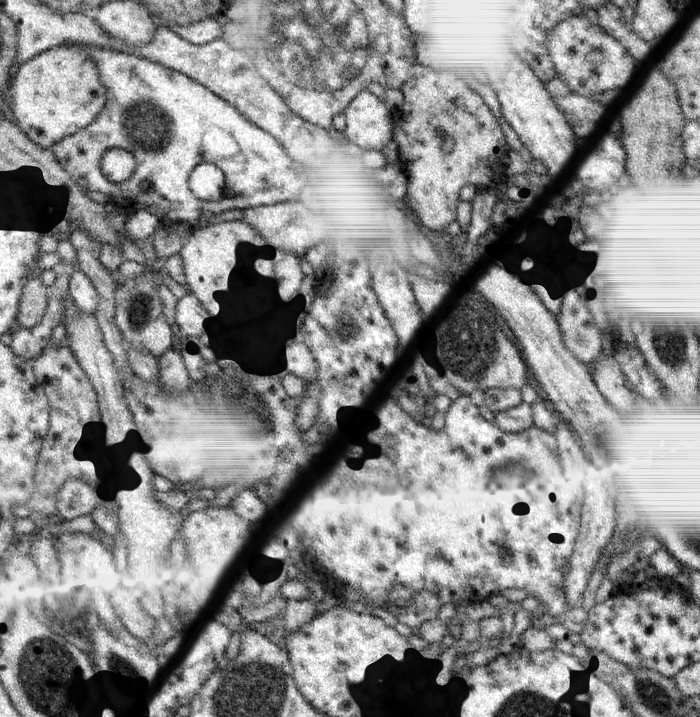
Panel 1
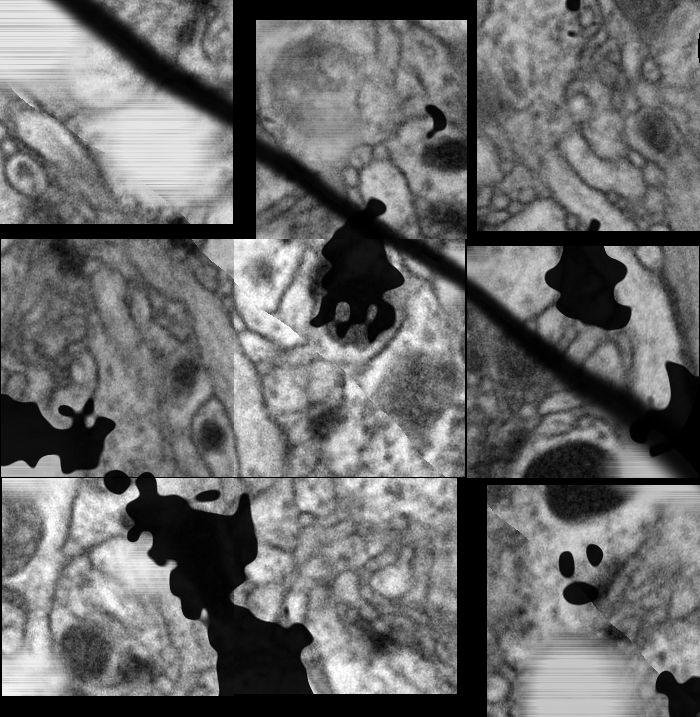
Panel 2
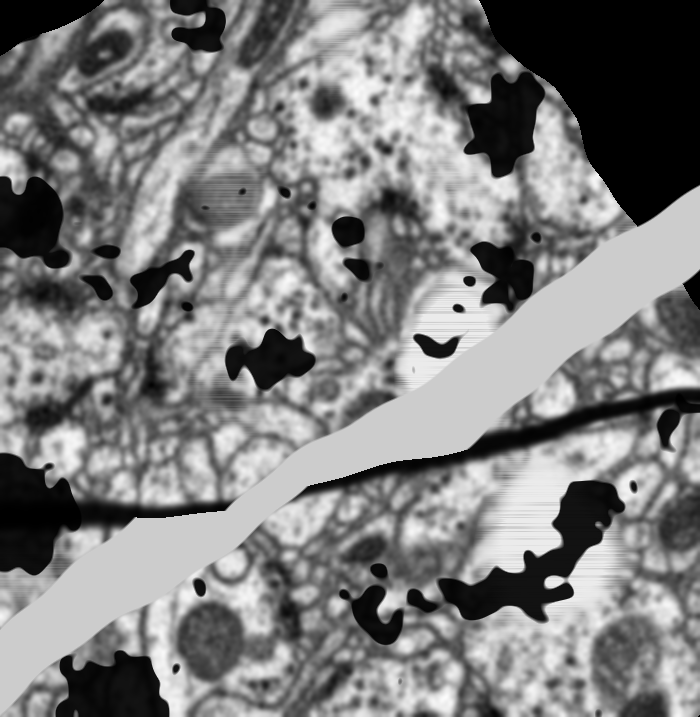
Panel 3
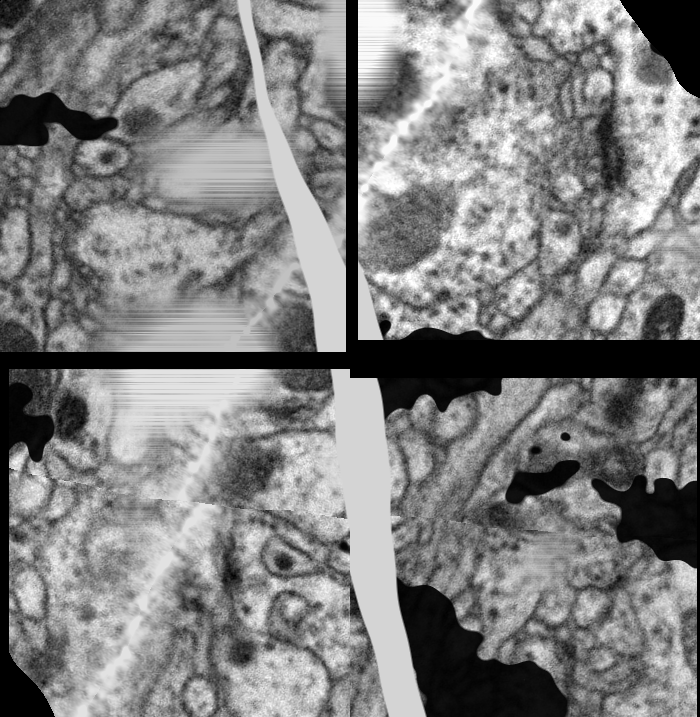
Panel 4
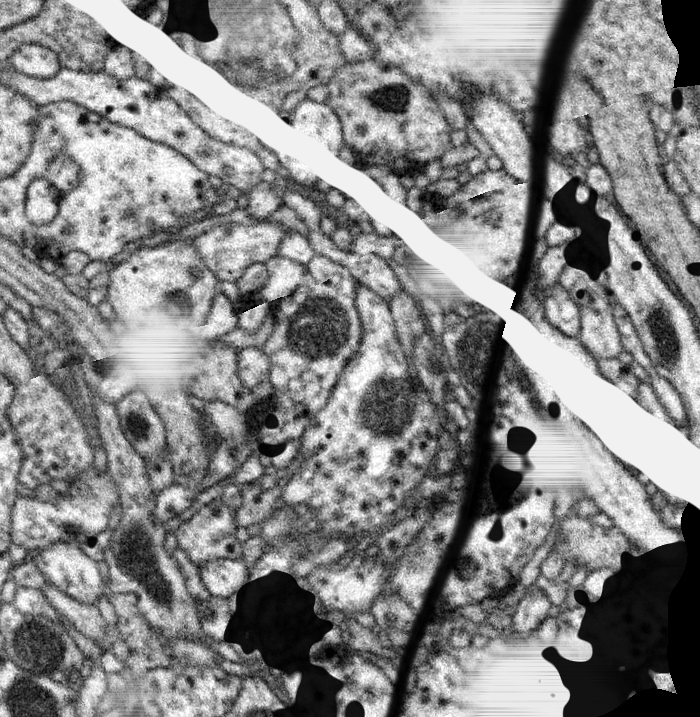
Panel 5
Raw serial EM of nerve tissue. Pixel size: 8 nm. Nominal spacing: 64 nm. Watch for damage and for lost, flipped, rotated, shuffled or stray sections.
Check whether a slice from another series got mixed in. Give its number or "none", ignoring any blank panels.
none

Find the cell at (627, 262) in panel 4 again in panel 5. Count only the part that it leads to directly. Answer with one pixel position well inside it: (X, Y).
(216, 613)

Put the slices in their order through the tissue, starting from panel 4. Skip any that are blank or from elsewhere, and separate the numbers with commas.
4, 2, 5, 1, 3

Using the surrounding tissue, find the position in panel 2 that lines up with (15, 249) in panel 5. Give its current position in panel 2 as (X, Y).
(151, 217)

